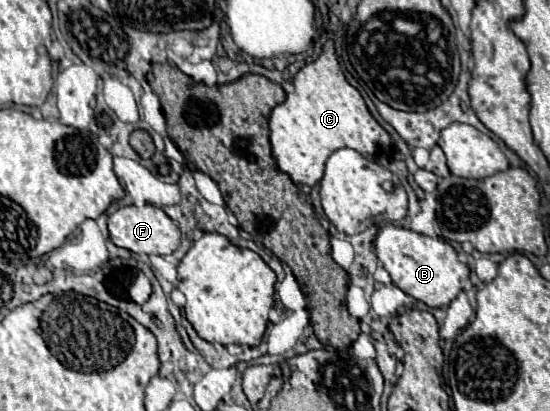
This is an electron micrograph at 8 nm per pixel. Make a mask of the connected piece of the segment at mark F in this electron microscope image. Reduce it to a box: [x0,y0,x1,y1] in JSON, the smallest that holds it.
[108,206,180,254]

